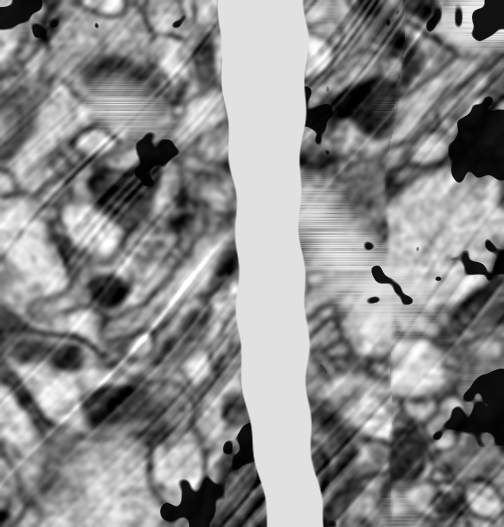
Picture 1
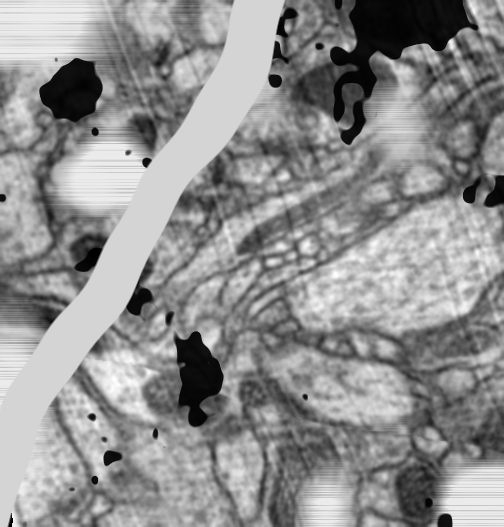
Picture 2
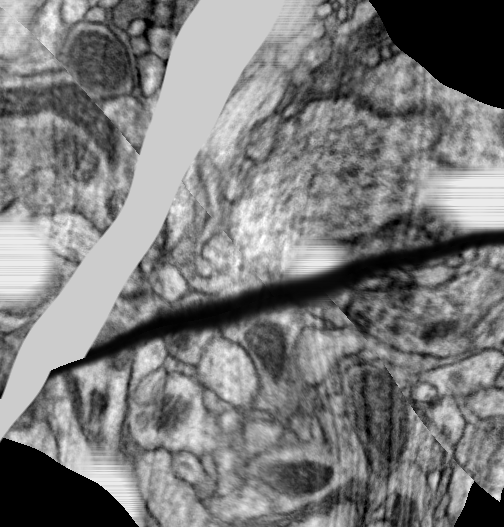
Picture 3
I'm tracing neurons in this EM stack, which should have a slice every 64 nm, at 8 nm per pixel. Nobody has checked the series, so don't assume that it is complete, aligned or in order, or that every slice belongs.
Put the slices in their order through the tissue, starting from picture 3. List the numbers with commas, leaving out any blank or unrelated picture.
3, 1, 2

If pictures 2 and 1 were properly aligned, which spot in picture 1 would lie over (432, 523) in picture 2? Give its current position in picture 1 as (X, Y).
(414, 486)

